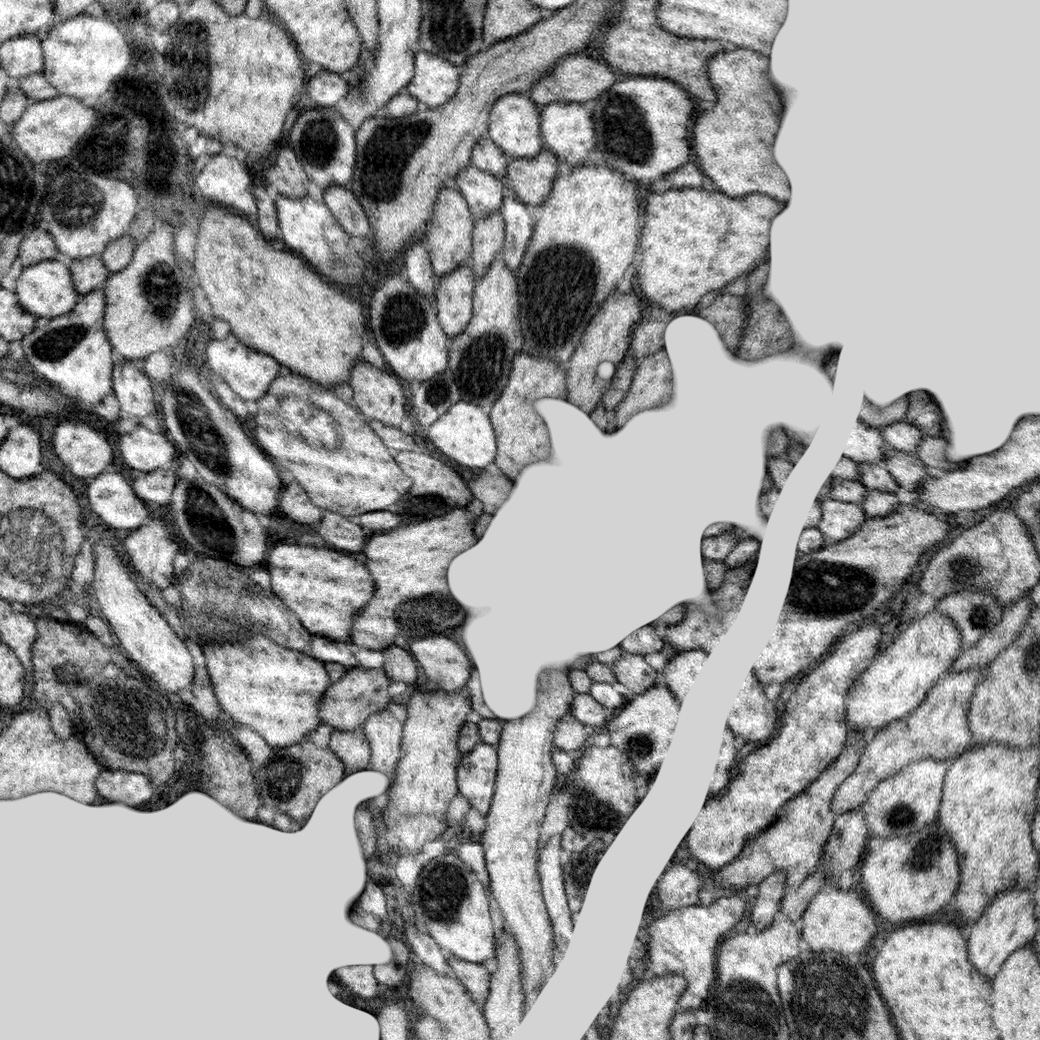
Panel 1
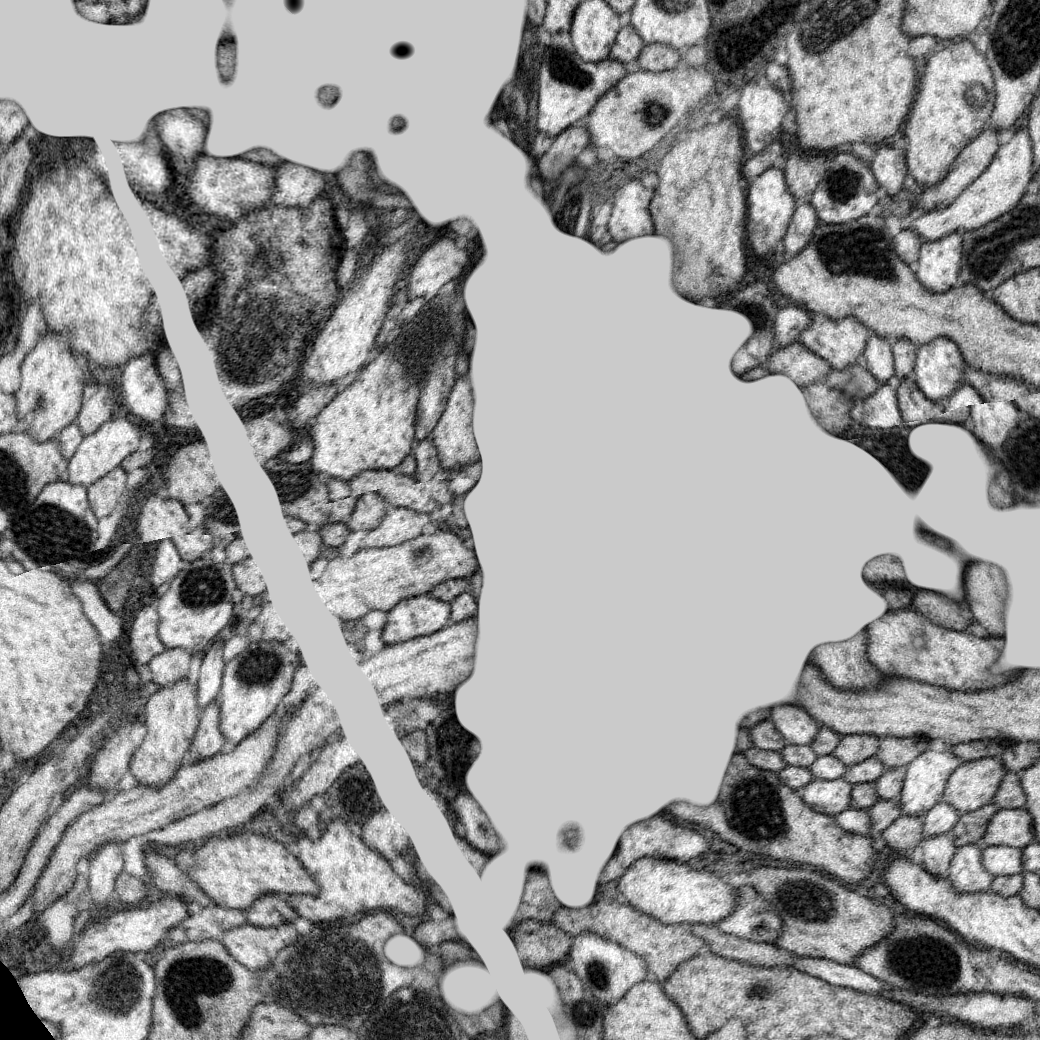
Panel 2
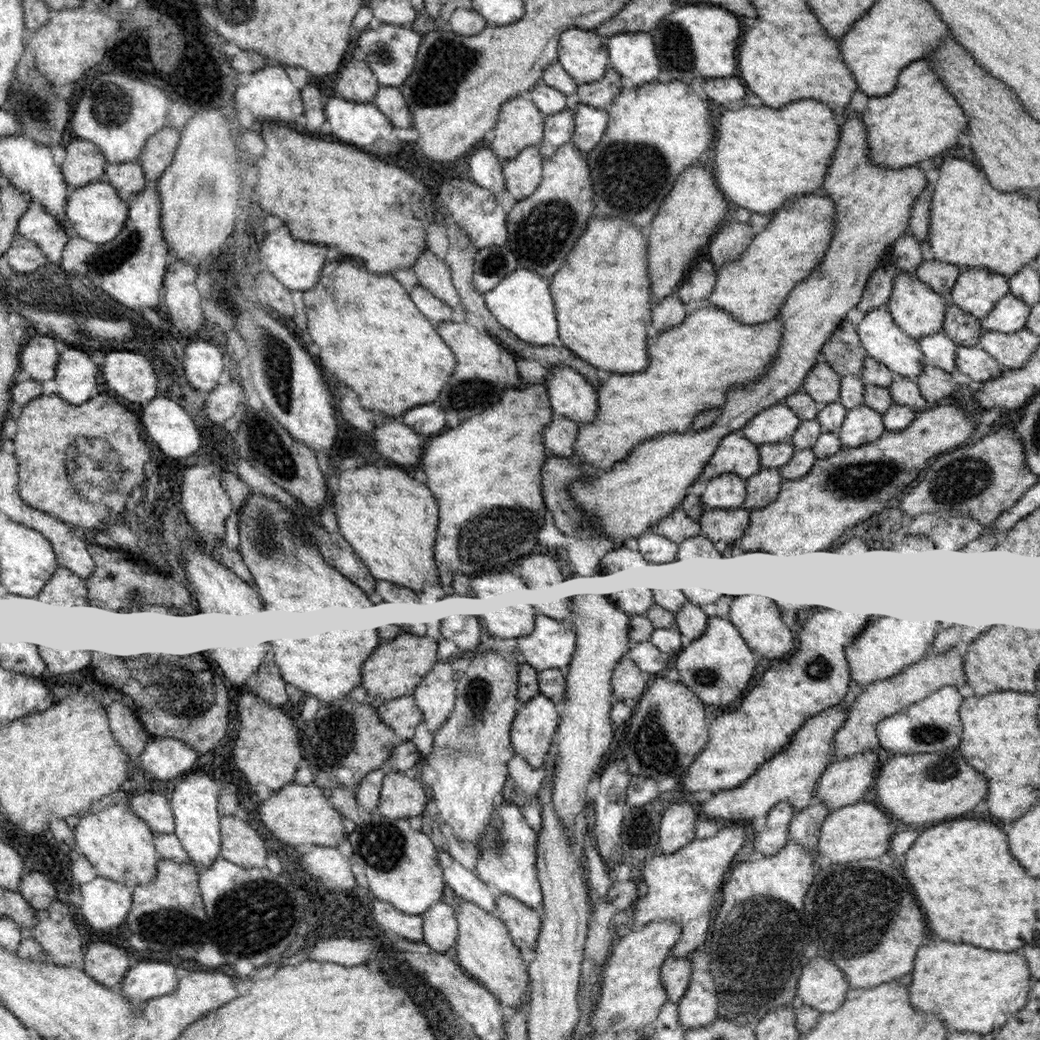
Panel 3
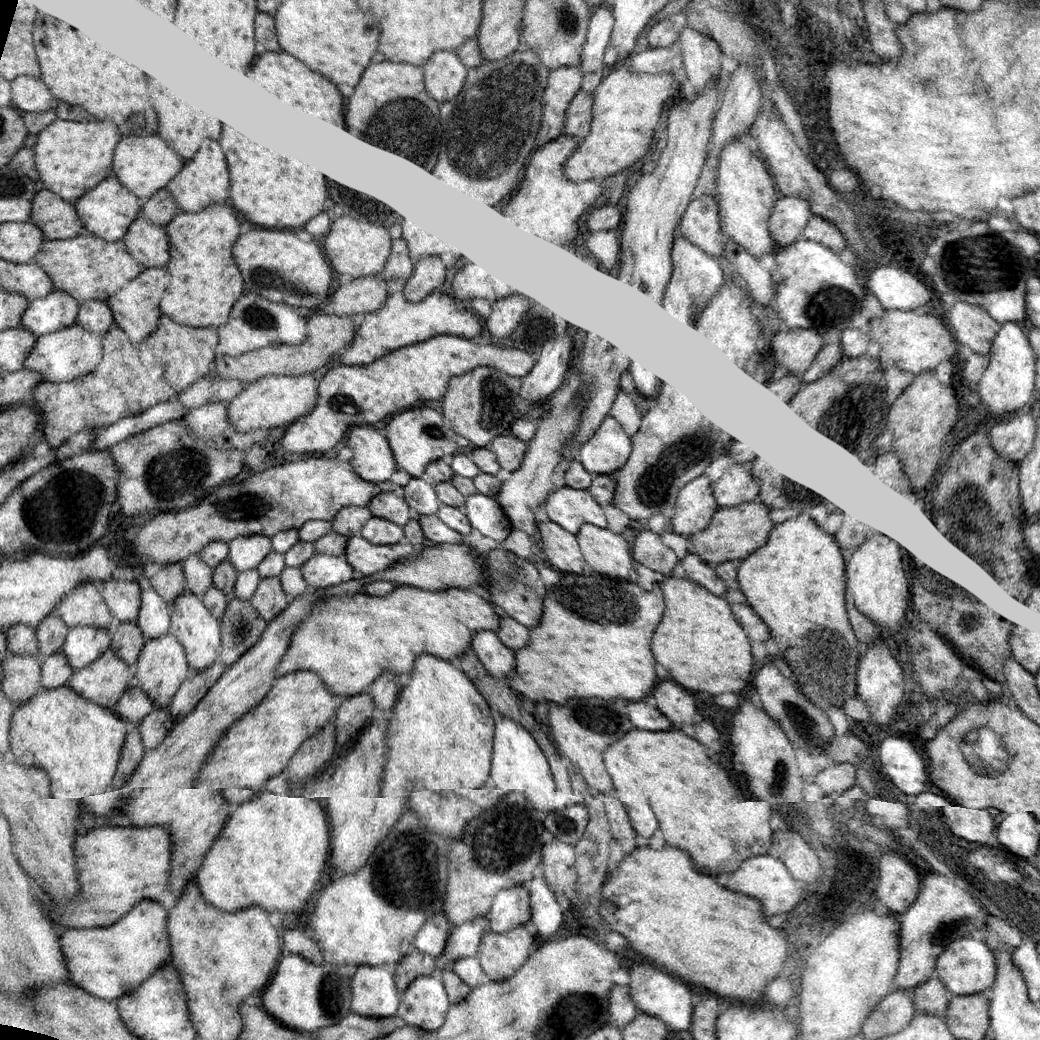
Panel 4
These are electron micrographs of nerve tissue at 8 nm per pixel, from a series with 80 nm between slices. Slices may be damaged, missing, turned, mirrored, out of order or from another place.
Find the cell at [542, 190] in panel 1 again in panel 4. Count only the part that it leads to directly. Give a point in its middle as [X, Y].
[408, 967]

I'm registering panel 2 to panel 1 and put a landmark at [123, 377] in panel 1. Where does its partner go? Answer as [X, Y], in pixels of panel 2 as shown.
[567, 140]

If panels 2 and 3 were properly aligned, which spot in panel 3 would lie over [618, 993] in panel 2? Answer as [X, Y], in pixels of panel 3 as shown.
[955, 727]

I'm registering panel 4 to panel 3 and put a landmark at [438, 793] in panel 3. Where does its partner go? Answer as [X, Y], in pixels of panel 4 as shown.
[748, 356]

